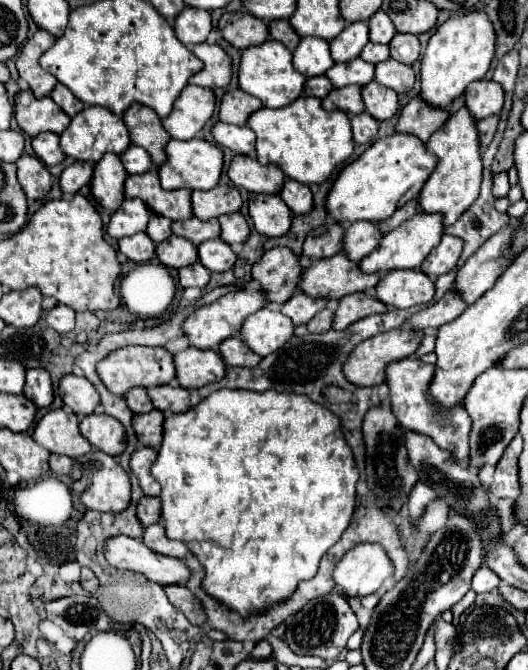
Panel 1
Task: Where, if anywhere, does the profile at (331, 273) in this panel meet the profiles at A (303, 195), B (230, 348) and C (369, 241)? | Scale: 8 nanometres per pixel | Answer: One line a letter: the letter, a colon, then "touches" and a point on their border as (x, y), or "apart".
A: apart
B: apart
C: touches (347, 258)

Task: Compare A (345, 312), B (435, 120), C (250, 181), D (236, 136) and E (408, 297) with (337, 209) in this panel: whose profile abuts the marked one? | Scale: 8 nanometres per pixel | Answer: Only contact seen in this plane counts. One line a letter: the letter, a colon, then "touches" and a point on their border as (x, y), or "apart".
A: apart
B: touches (411, 135)
C: apart
D: apart
E: apart

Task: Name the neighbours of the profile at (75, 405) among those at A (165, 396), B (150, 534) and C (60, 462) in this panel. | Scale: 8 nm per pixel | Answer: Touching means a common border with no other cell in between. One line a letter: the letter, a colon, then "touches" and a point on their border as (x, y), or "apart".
A: apart
B: apart
C: apart

